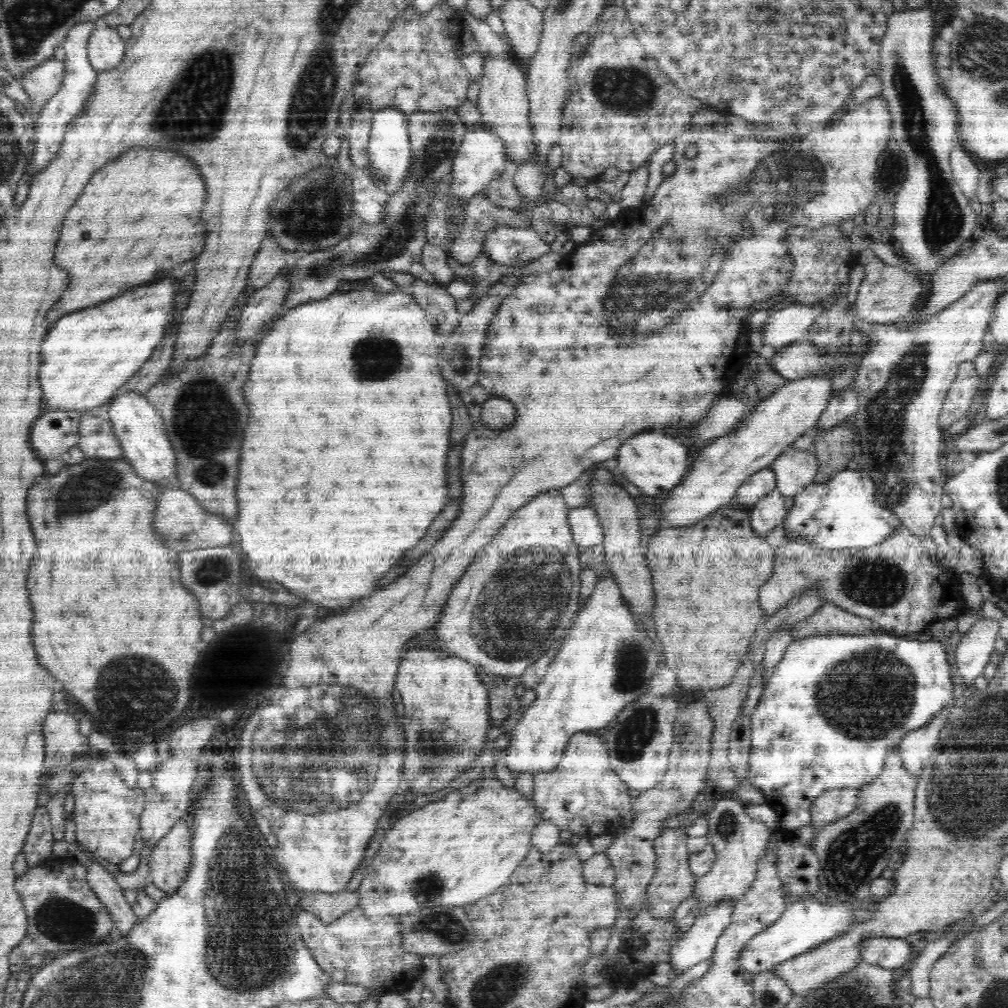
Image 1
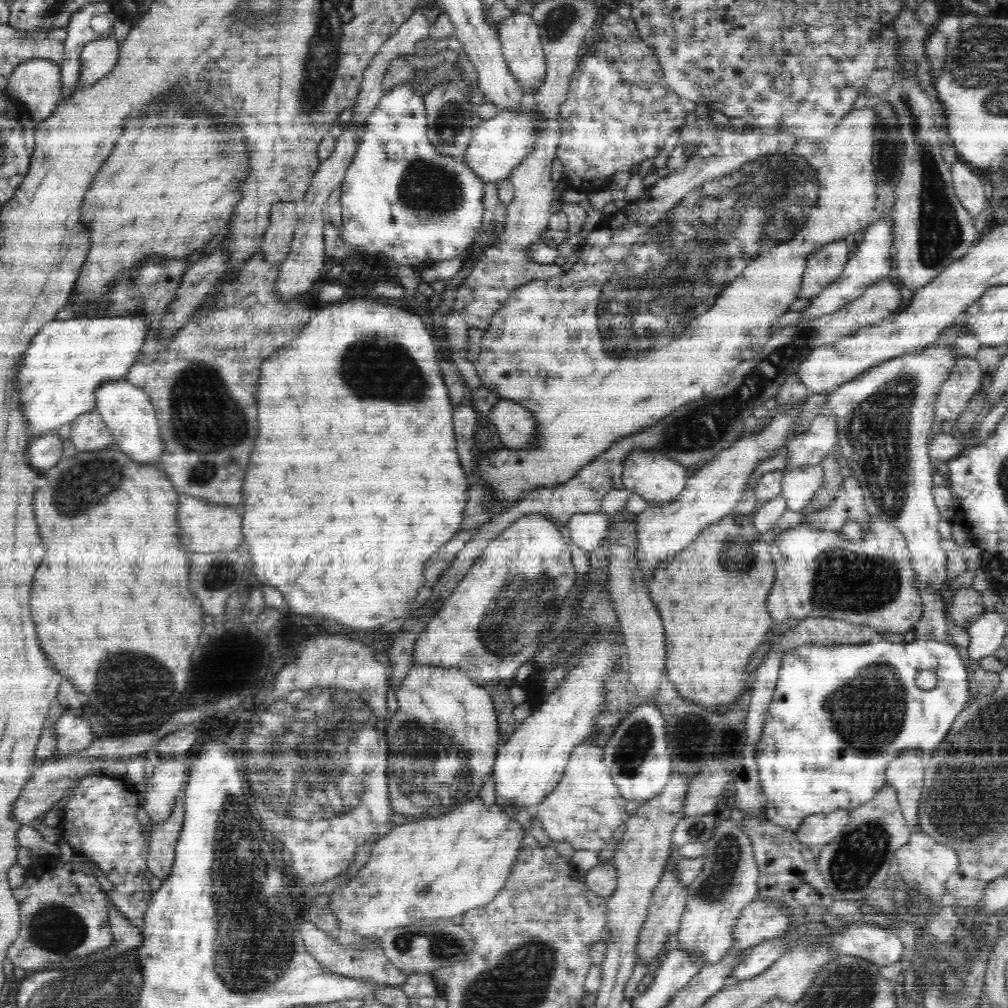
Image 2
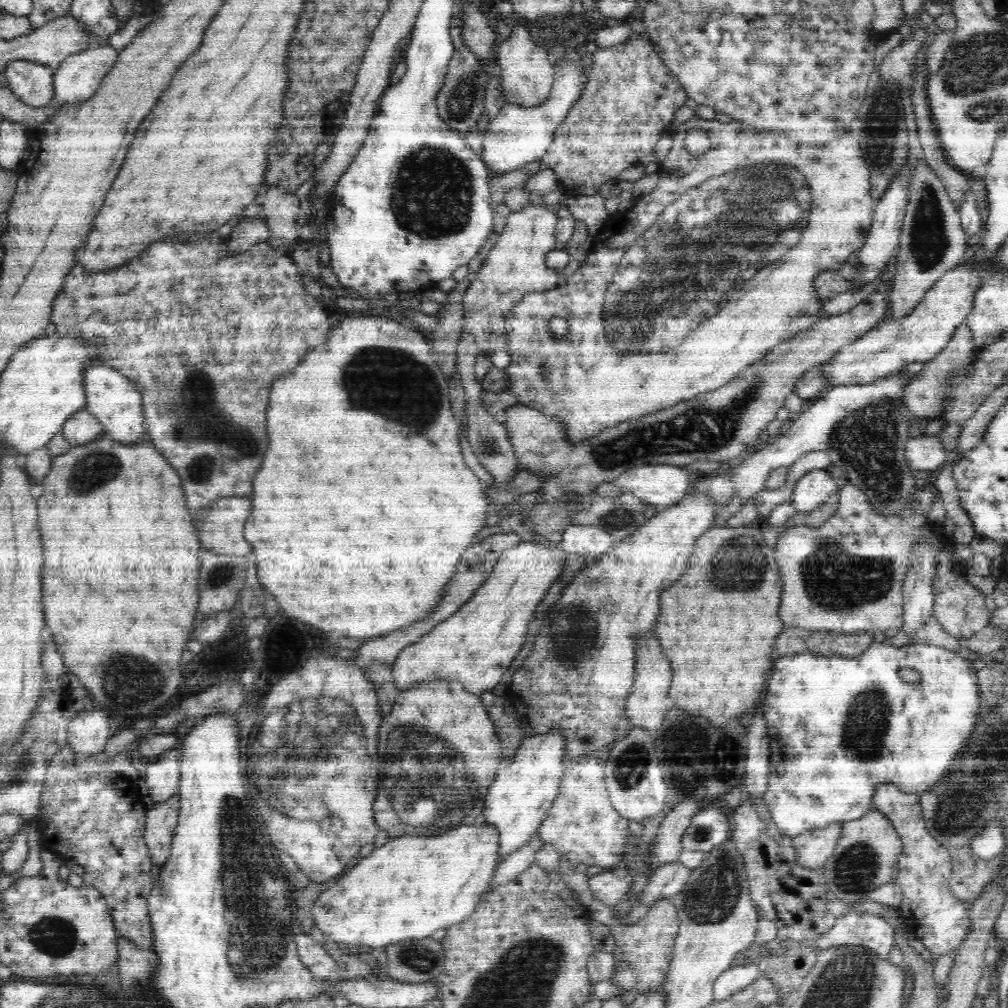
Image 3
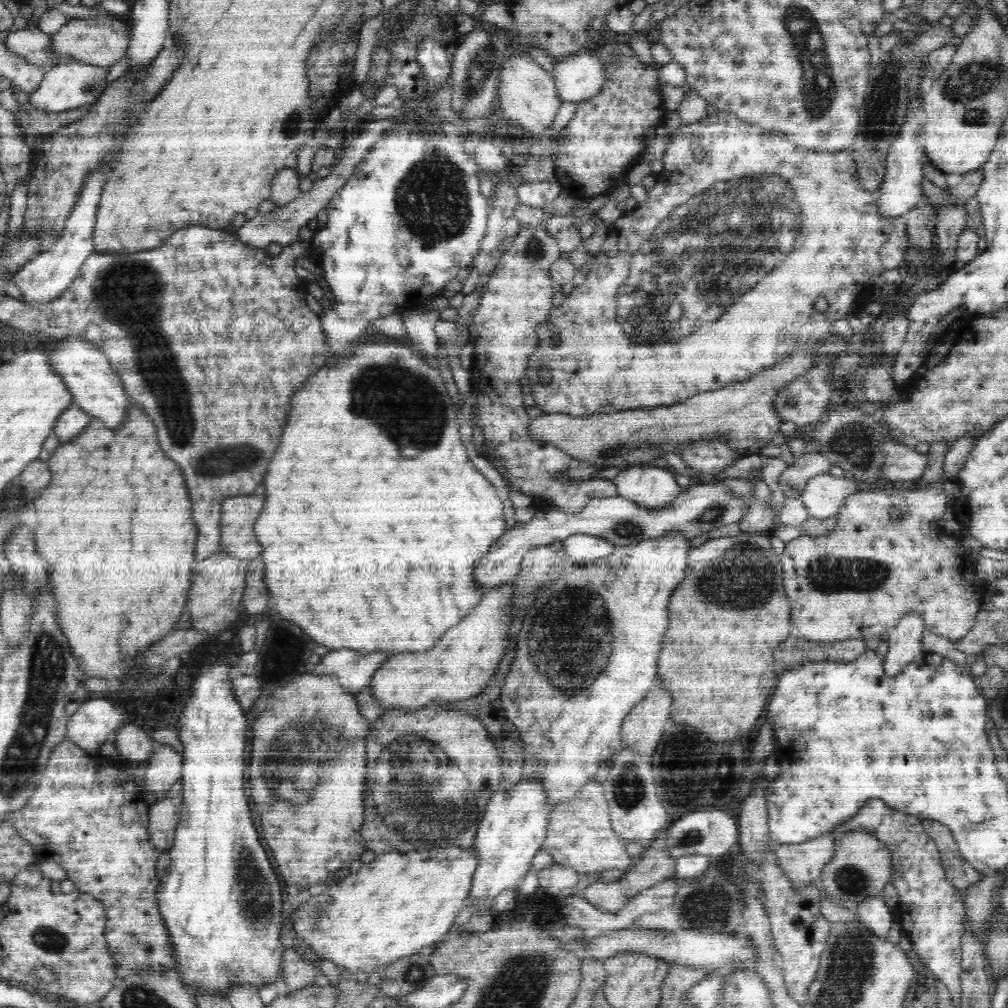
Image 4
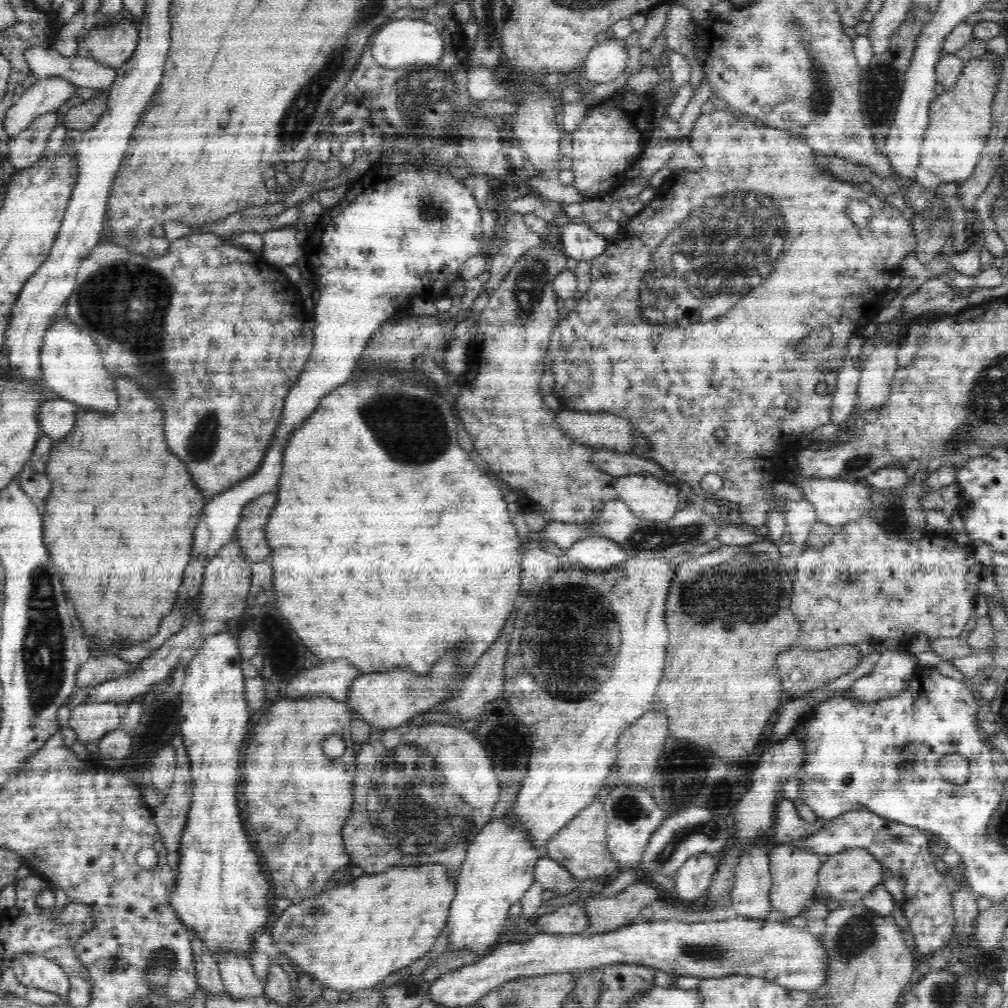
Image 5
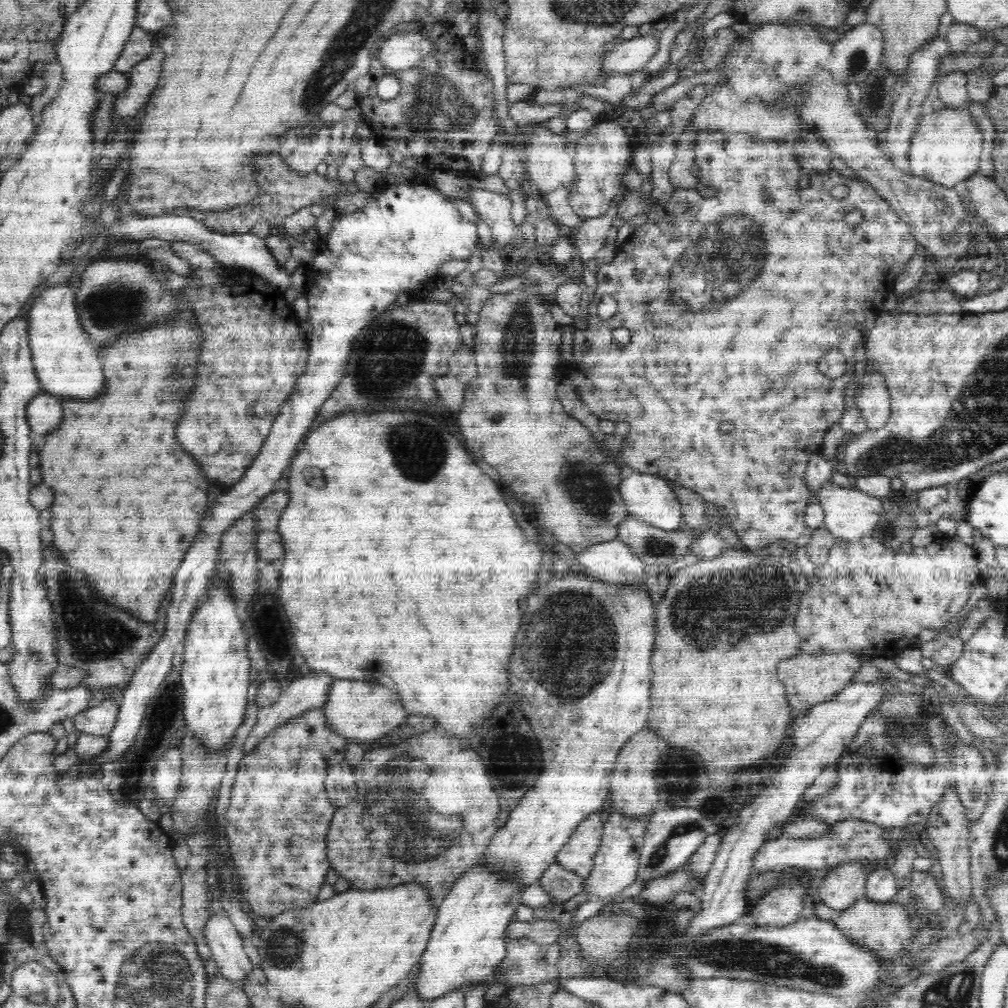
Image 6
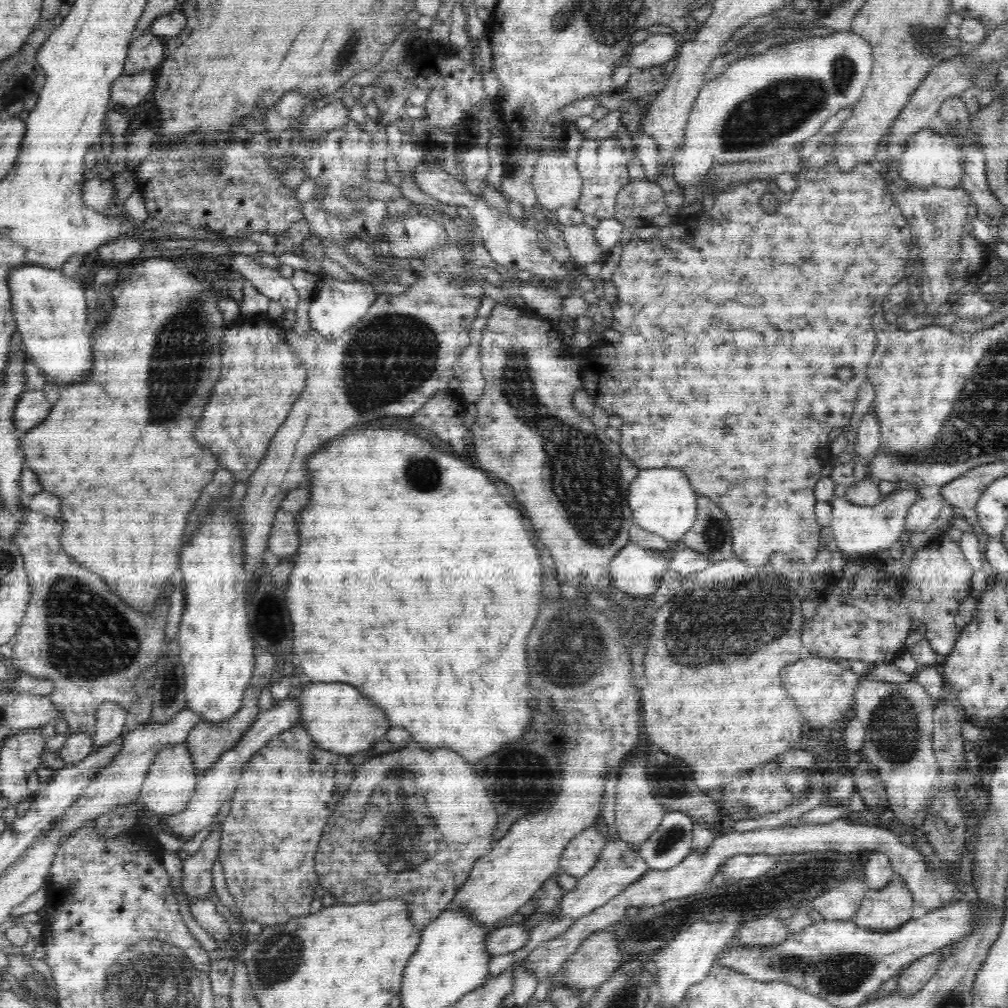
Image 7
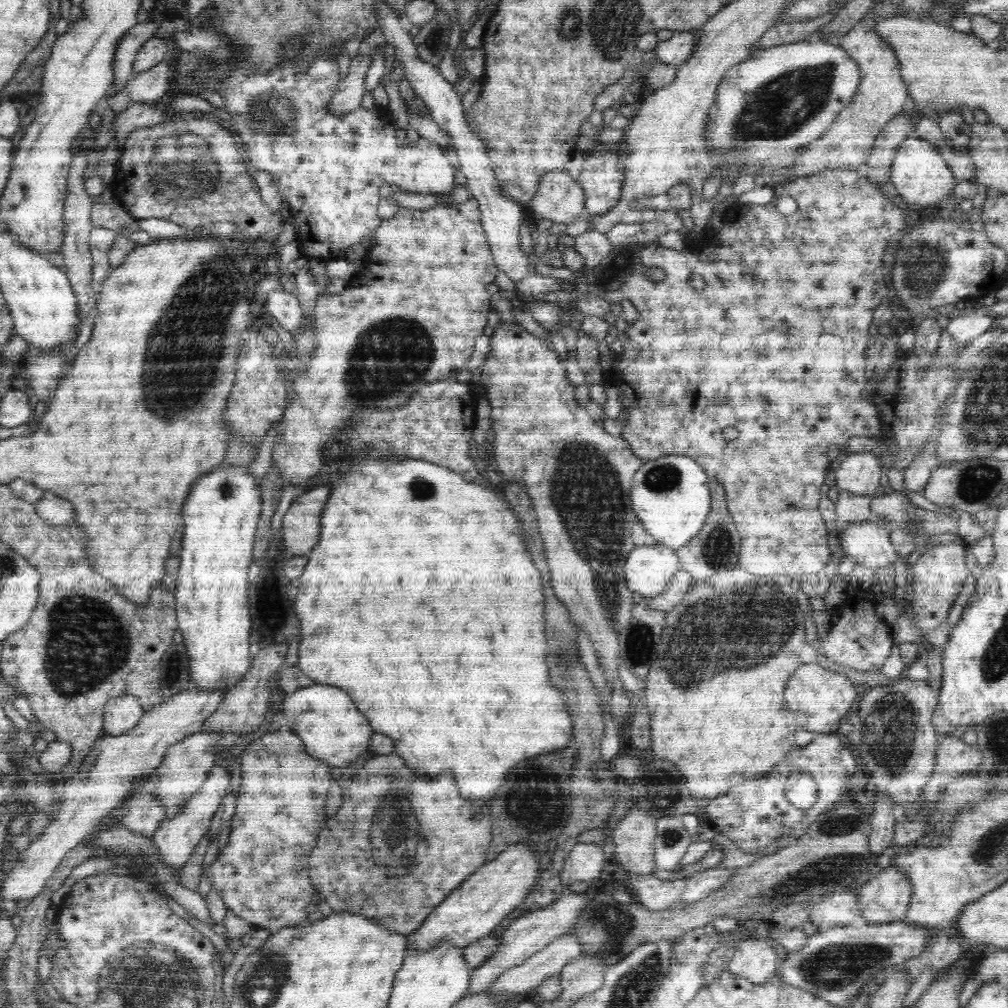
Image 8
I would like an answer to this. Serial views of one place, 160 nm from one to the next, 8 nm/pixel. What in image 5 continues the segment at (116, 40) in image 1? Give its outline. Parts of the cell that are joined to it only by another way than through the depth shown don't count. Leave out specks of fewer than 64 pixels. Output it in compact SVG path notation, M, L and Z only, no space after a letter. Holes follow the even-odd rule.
M61 76L38 79L5 112L3 131L14 137L26 130L37 116L56 112L72 94L76 94L77 89L67 78Z

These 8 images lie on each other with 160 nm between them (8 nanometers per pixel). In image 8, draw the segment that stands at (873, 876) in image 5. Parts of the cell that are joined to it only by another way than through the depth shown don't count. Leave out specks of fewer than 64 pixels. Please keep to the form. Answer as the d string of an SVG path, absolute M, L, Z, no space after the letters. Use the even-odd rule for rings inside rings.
M836 892L813 901L809 921L820 930L832 926L848 926L861 914L856 895L850 892Z

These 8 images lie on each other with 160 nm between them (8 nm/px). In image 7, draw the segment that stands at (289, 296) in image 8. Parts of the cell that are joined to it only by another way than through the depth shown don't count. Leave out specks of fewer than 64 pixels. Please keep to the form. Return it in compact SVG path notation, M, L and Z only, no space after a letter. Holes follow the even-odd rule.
M236 254L228 263L236 272L240 272L264 296L280 303L284 311L296 310L300 297L289 278L280 275L278 269L262 267L252 261L252 256Z

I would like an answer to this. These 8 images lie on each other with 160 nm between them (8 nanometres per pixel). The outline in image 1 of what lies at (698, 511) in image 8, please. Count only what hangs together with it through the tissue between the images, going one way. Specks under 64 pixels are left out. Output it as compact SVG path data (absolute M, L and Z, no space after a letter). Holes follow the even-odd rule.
M648 430L642 434L634 434L622 444L614 458L617 461L614 471L624 475L648 496L660 496L660 494L667 496L687 475L692 456L694 455L690 454L677 438L662 434L658 430Z

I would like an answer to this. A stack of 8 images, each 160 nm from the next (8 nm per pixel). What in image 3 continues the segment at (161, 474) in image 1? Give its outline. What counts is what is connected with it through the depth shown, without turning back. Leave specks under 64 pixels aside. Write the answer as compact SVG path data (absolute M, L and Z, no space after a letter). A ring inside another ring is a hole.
M92 361L84 369L83 387L86 393L84 409L104 425L105 432L113 441L125 445L144 440L146 426L143 426L142 395L127 376L100 361Z

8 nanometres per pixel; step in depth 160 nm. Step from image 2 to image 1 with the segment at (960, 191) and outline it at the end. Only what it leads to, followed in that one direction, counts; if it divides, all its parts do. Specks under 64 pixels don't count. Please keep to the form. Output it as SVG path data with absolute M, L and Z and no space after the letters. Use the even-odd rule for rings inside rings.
M962 146L954 147L950 153L950 164L953 170L954 181L960 187L964 197L969 200L976 200L980 168L976 167L975 157L966 152Z

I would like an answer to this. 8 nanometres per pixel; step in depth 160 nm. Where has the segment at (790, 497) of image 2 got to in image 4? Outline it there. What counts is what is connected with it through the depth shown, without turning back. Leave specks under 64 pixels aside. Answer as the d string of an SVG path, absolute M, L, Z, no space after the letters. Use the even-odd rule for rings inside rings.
M826 473L808 480L806 488L798 498L806 505L809 516L820 519L832 518L838 516L844 500L861 488L862 486L848 475L834 477Z

